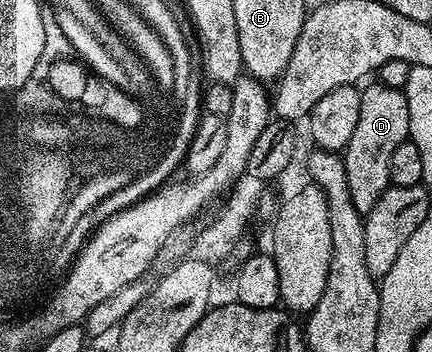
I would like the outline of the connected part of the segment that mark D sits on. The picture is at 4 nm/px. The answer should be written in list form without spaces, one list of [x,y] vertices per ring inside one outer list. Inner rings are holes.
[[[373,81],[361,90],[362,110],[358,112],[358,129],[354,137],[344,146],[342,158],[346,169],[346,185],[350,189],[350,201],[361,217],[374,209],[378,197],[390,185],[390,156],[398,145],[409,142],[410,105],[403,90],[387,87],[382,82]]]

